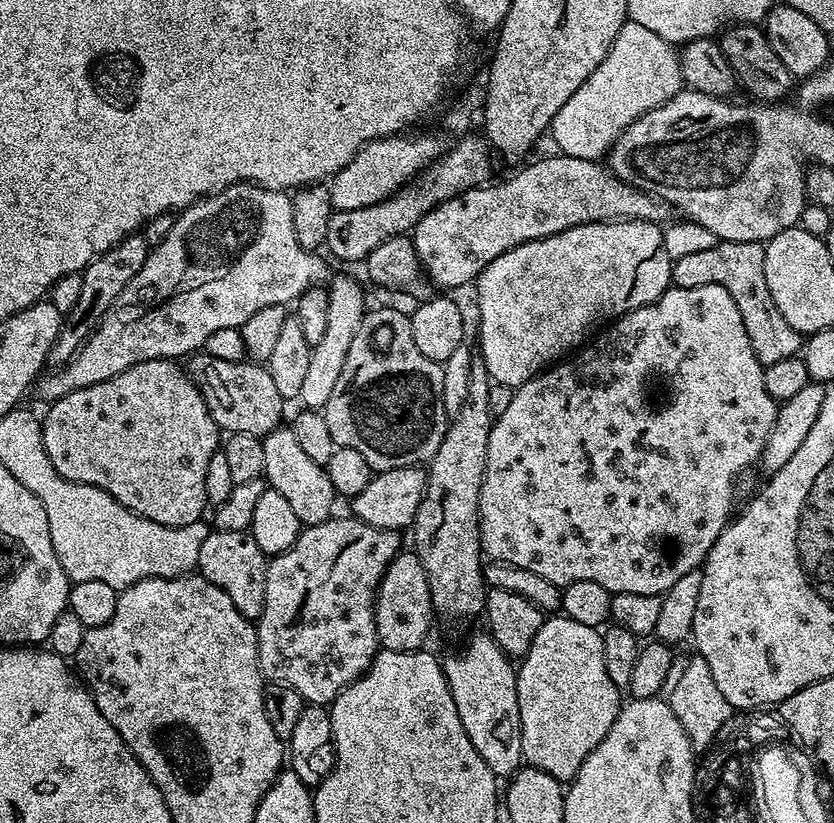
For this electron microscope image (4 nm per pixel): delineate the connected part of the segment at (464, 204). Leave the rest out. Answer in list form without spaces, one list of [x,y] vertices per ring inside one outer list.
[[[555,155],[544,156],[533,164],[525,163],[517,167],[517,172],[505,184],[489,182],[481,187],[466,190],[442,202],[437,208],[432,208],[416,223],[410,235],[420,259],[420,267],[424,269],[429,281],[435,287],[436,284],[440,287],[437,289],[448,290],[444,288],[471,285],[480,275],[480,271],[490,262],[494,262],[494,258],[506,254],[520,244],[541,240],[562,230],[570,230],[574,226],[597,224],[603,220],[649,220],[652,224],[663,225],[673,219],[674,209],[665,200],[659,200],[648,192],[622,182],[611,168],[596,160]]]

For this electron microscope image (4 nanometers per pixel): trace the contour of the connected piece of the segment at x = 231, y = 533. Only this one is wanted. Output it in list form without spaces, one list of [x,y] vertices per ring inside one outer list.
[[[234,530],[209,531],[206,542],[202,542],[202,550],[198,550],[196,563],[199,575],[205,576],[214,586],[226,590],[230,594],[230,602],[238,606],[238,610],[250,621],[259,621],[266,602],[266,574],[268,560],[264,552],[258,550],[258,542],[254,542],[251,531],[235,532]]]

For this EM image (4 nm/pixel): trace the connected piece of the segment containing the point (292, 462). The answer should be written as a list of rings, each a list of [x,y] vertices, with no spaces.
[[[291,427],[275,428],[269,436],[263,437],[263,441],[266,450],[263,479],[267,487],[278,490],[278,494],[286,498],[286,502],[294,509],[294,514],[298,514],[301,525],[321,524],[329,520],[333,515],[332,503],[337,503],[338,497],[325,465],[314,462],[302,451]]]

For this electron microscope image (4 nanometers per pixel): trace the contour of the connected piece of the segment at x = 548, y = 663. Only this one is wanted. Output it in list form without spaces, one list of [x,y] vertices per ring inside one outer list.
[[[549,615],[538,634],[534,634],[530,650],[519,661],[516,668],[516,689],[522,722],[523,763],[550,774],[555,780],[571,782],[584,759],[598,747],[602,738],[606,738],[622,707],[621,689],[610,682],[610,674],[606,674],[606,662],[602,662],[601,633],[590,626],[582,626],[582,622],[574,622],[569,616]]]

